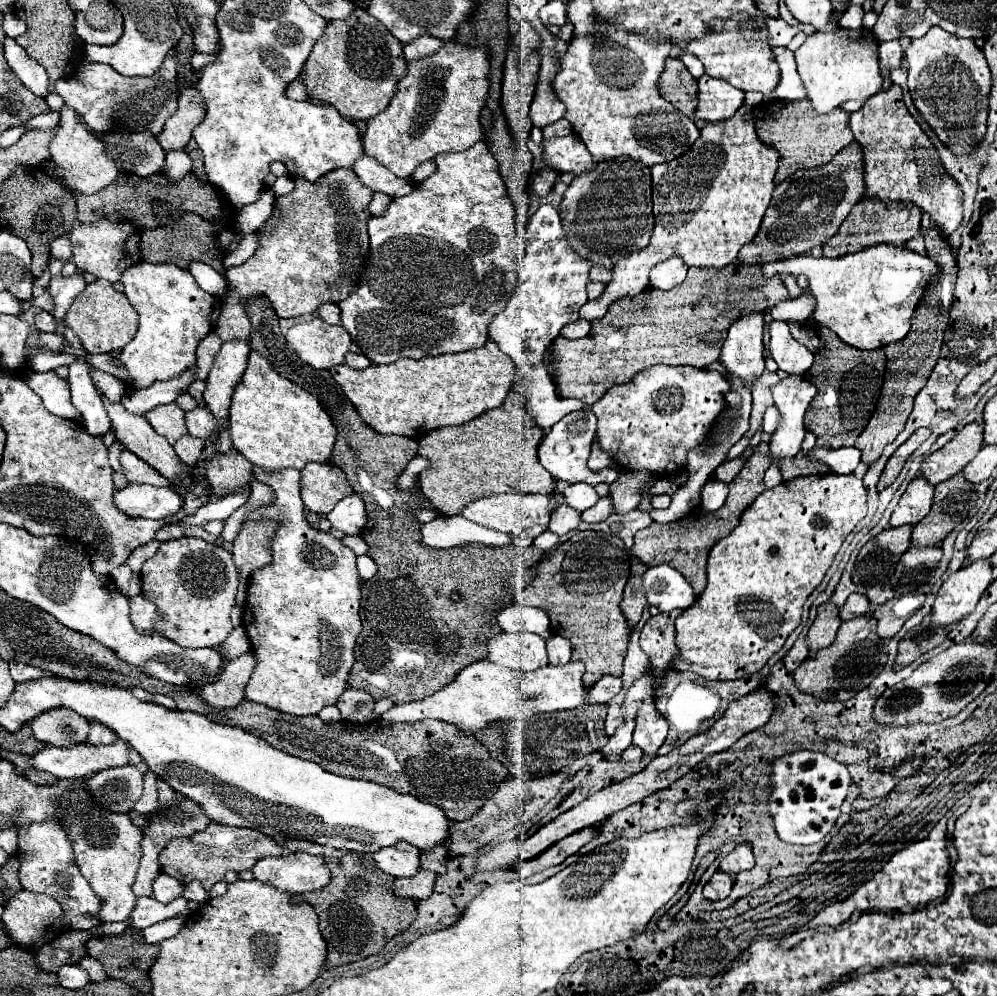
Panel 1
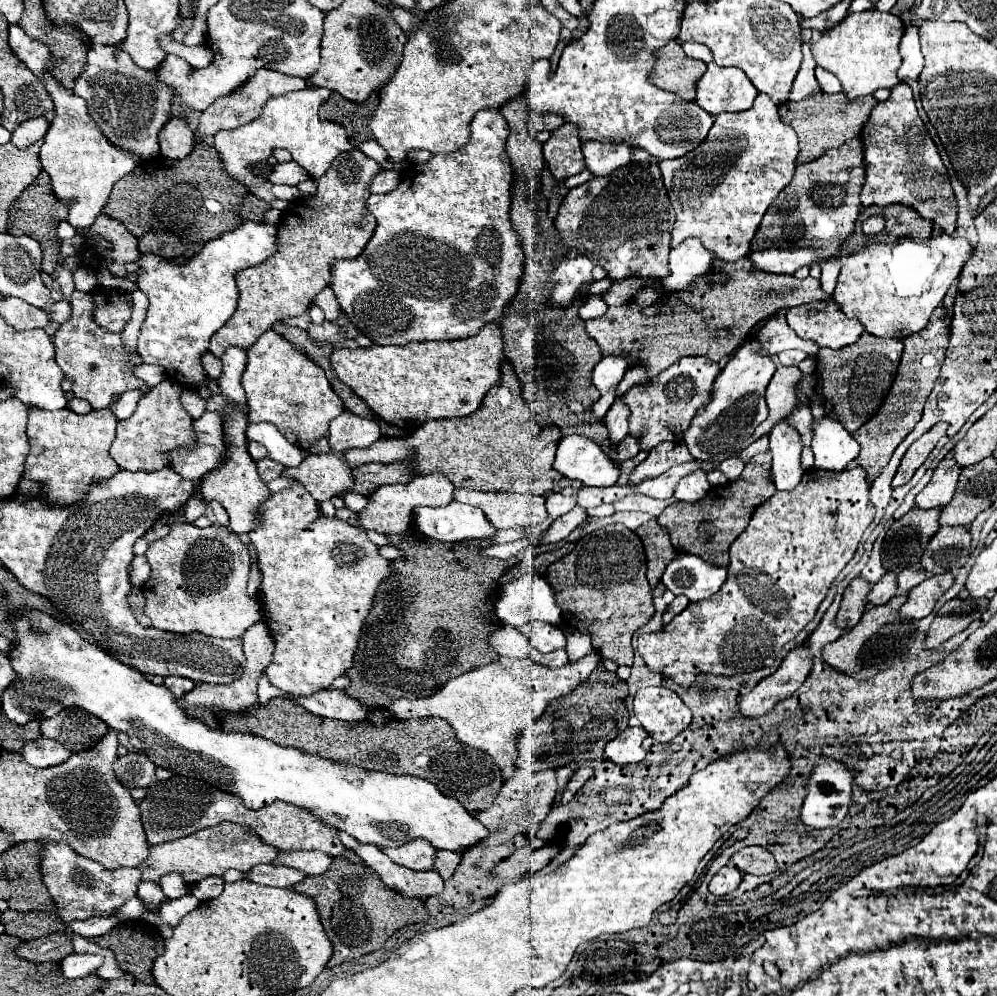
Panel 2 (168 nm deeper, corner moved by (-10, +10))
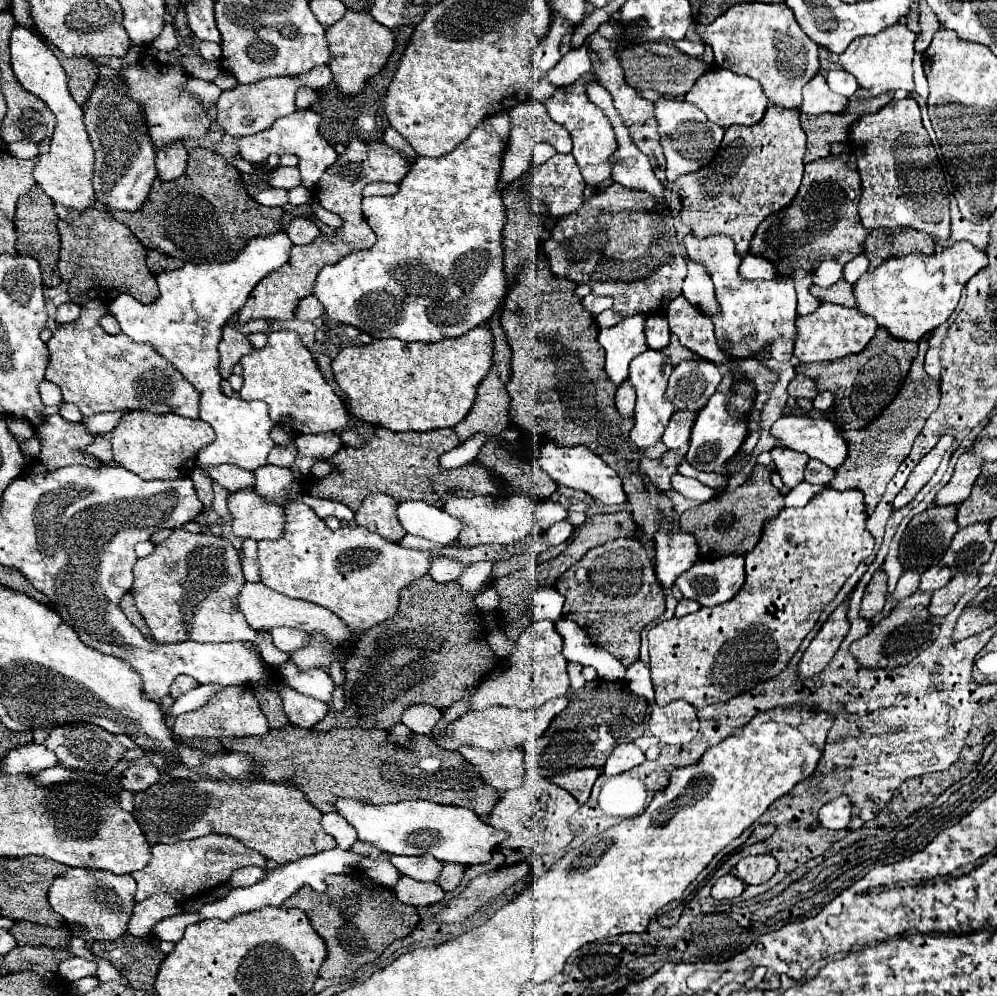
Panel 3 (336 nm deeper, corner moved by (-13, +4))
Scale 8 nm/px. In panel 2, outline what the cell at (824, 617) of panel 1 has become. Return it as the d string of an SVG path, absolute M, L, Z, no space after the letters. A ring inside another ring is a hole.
M856 577L846 587L844 597L842 597L842 605L838 611L838 625L842 625L842 629L850 631L860 621L860 617L864 615L866 605L868 605L870 589L872 589L872 583L868 583L862 577Z

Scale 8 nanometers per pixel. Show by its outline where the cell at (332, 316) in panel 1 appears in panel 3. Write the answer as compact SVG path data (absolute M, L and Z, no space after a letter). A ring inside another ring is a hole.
M309 295L299 301L297 305L297 317L303 321L313 321L315 317L323 317L325 307L321 307L321 301L315 295Z

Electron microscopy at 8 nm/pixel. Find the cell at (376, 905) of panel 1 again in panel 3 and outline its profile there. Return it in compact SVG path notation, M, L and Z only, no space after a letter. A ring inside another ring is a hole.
M355 869L345 875L329 875L325 877L325 883L327 889L323 893L301 887L283 903L285 907L305 911L313 929L327 945L327 959L319 969L319 977L333 979L355 973L365 963L375 961L395 939L407 937L419 925L417 909L399 903L391 889L369 879L365 871Z

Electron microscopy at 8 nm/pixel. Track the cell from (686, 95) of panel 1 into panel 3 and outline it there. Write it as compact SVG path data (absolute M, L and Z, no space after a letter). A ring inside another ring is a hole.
M645 43L639 47L621 47L617 57L625 71L625 81L635 87L637 93L653 89L661 95L683 97L693 87L693 83L709 69L705 61L681 53L673 43Z

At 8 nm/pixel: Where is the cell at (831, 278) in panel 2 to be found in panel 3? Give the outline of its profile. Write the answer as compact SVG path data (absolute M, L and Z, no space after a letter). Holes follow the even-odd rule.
M857 255L855 259L851 259L851 261L843 267L843 279L845 279L847 283L855 283L855 281L867 271L867 265L869 265L867 257L865 257L865 255Z

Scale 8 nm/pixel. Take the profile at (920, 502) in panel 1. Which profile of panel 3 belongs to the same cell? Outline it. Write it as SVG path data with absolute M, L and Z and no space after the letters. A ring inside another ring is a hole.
M963 453L955 465L951 481L945 487L941 487L939 493L935 495L935 505L943 507L943 505L963 503L969 497L979 471L981 471L981 461L971 453Z

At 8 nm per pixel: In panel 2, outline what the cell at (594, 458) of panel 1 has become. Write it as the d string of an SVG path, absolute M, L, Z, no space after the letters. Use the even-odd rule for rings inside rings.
M616 397L614 405L610 407L610 411L606 413L604 421L606 427L610 431L610 439L614 441L614 445L618 445L626 435L628 435L628 417L630 417L630 409L626 409L628 405L622 401L622 397Z

